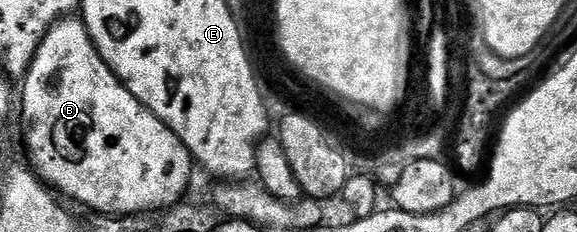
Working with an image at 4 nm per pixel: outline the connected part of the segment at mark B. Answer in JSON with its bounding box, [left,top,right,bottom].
[23,16,193,216]

